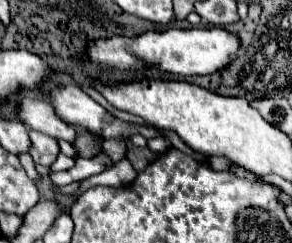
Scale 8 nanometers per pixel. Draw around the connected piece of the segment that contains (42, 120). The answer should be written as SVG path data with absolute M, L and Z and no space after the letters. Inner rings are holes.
M23 97L17 105L17 119L23 125L27 125L27 129L41 131L53 139L65 139L65 141L75 139L75 131L63 119L59 119L51 109L51 105L45 101Z

